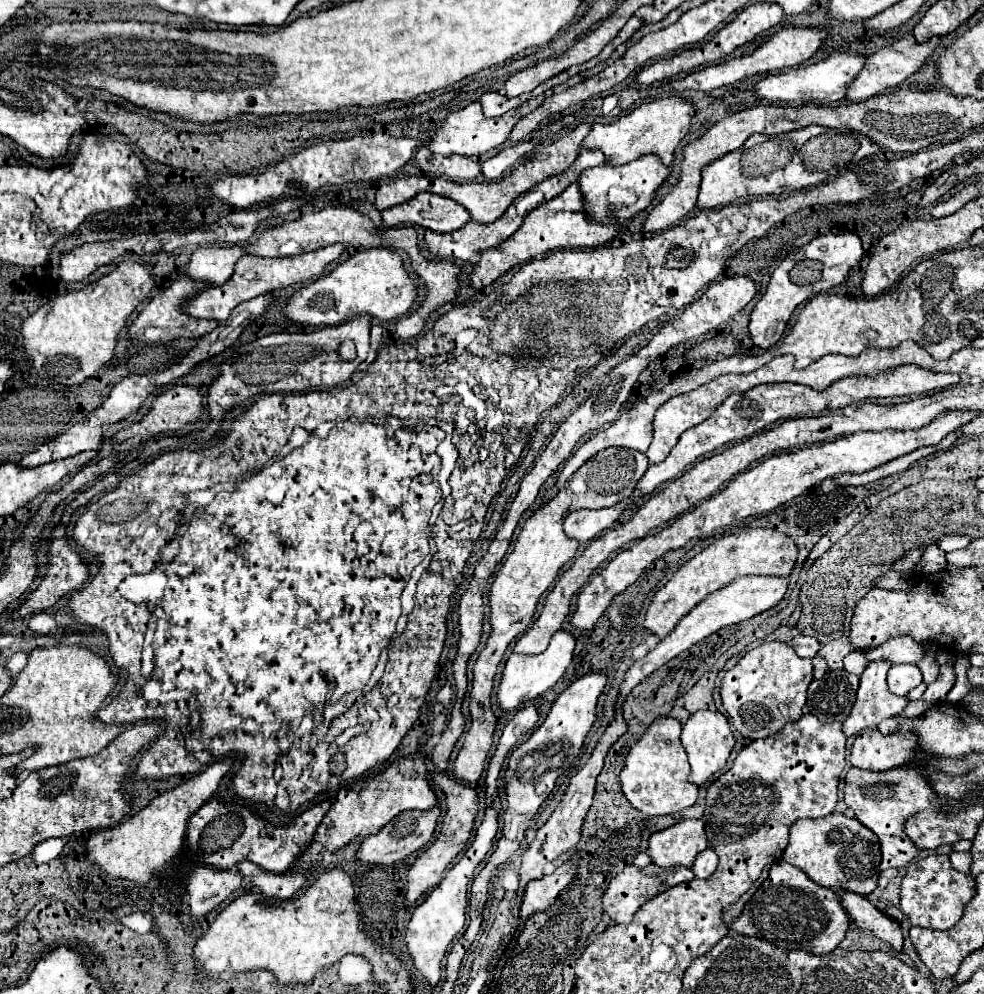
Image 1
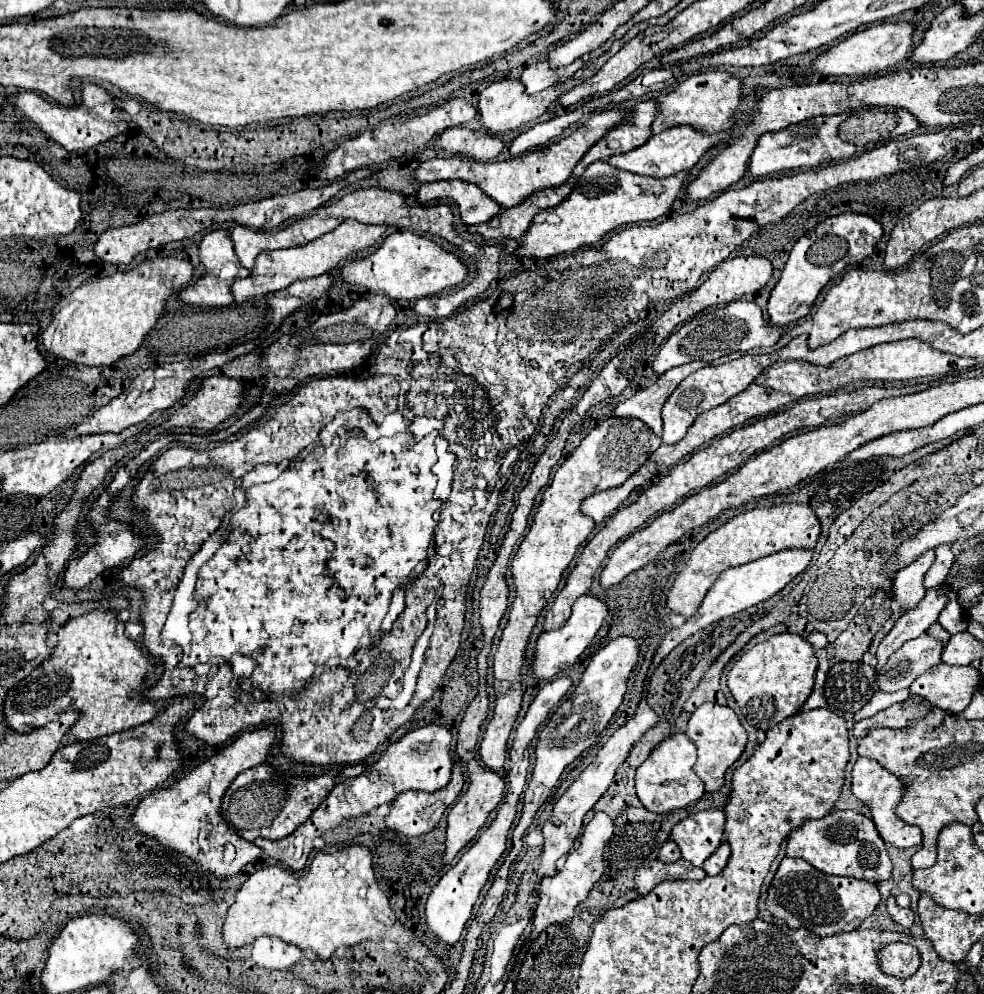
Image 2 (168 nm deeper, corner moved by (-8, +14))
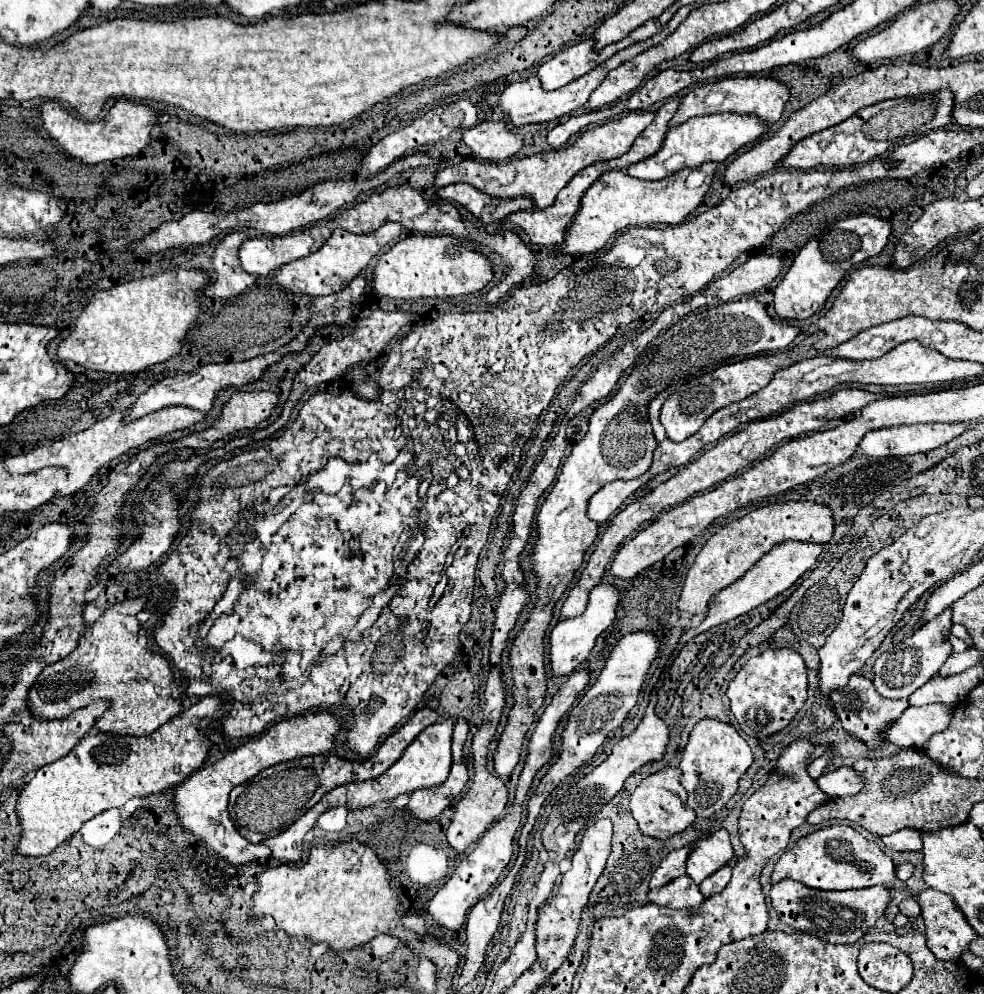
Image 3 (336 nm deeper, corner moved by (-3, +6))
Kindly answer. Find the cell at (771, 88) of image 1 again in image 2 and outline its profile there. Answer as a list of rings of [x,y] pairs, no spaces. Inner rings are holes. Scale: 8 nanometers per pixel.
[[[882,23],[874,25],[870,29],[858,31],[848,35],[844,41],[838,45],[830,47],[828,51],[820,53],[814,61],[812,67],[818,75],[822,77],[842,77],[842,79],[868,79],[874,75],[886,73],[890,67],[906,59],[912,47],[912,23]]]

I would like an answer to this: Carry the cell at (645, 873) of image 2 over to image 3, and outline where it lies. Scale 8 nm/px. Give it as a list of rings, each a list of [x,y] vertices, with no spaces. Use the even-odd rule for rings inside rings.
[[[687,875],[677,877],[669,885],[665,885],[665,889],[653,889],[649,893],[651,903],[657,903],[669,909],[697,909],[703,903],[703,899],[705,899],[703,893]]]

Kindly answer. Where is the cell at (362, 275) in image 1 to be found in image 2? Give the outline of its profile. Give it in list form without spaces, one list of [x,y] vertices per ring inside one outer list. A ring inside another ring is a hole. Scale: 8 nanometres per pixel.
[[[412,231],[390,233],[374,253],[364,259],[348,259],[338,273],[340,283],[360,291],[386,295],[392,301],[414,301],[420,297],[438,295],[446,287],[454,287],[464,281],[464,277],[466,267],[456,255]]]

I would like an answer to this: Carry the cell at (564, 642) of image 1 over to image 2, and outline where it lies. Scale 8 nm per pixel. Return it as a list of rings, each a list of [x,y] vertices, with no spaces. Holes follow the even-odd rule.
[[[582,595],[576,601],[576,605],[572,607],[572,615],[570,615],[570,619],[566,621],[564,627],[560,627],[556,631],[544,631],[544,633],[540,633],[540,637],[536,641],[536,647],[534,647],[532,663],[528,667],[530,675],[534,679],[546,679],[546,681],[550,681],[550,679],[558,677],[560,673],[564,673],[568,667],[572,667],[580,659],[580,655],[584,653],[584,649],[590,645],[590,641],[594,639],[594,635],[598,633],[604,617],[608,615],[606,609],[608,607],[602,601],[598,601],[596,597]]]

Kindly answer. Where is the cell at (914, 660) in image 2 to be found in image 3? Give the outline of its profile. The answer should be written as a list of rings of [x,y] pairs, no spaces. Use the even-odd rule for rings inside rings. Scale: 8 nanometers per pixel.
[[[947,607],[935,619],[921,625],[921,629],[915,629],[909,637],[891,645],[885,653],[881,653],[873,667],[873,671],[875,671],[873,685],[875,685],[877,693],[887,699],[905,699],[911,693],[915,693],[919,687],[923,687],[933,675],[937,675],[939,667],[951,655],[951,643],[945,635],[945,629],[951,629],[951,625],[953,625],[951,607]]]

